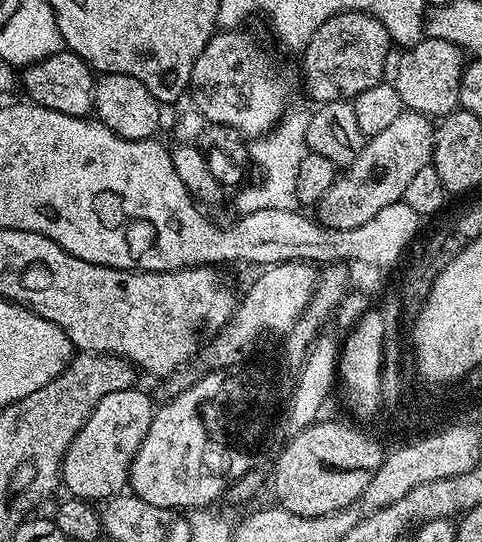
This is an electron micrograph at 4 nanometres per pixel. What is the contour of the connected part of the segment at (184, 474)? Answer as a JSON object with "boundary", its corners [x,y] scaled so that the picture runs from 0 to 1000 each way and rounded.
{"boundary":[[[434,686],[419,690],[413,705],[402,705],[359,729],[355,742],[344,742],[320,758],[315,790],[307,793],[307,804],[299,808],[299,819],[282,834],[270,865],[268,902],[280,913],[307,930],[328,932],[332,937],[353,939],[363,945],[392,945],[405,937],[436,937],[446,932],[452,917],[461,919],[479,895],[477,880],[494,882],[506,875],[506,863],[498,856],[485,856],[485,845],[427,845],[419,838],[419,786],[411,786],[411,742],[419,734],[436,734],[444,720],[452,720],[452,697],[444,697]]]}

